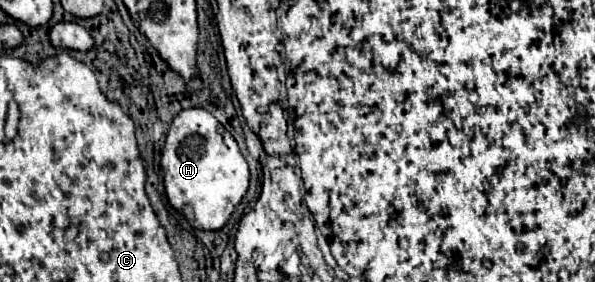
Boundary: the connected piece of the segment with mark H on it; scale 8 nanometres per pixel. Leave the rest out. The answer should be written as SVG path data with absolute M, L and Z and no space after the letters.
M205 108L181 110L173 118L165 138L161 168L169 204L179 212L191 210L191 226L199 230L221 230L249 186L247 160L235 138Z

